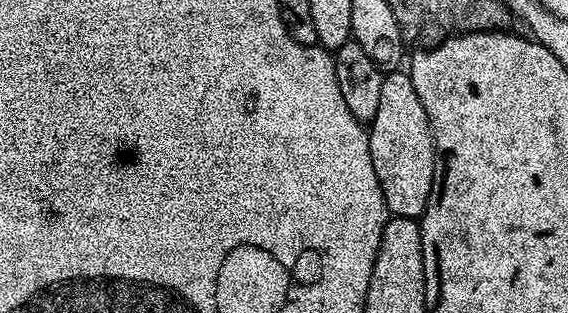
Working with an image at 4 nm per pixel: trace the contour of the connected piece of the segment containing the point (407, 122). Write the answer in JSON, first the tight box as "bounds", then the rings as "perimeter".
{"bounds":[368,71,436,218],"perimeter":[[[390,71],[383,76],[380,107],[376,107],[368,132],[372,167],[376,167],[376,179],[380,179],[384,203],[393,216],[421,218],[436,184],[436,150],[424,103],[420,103],[420,95],[412,87],[409,72]]]}

